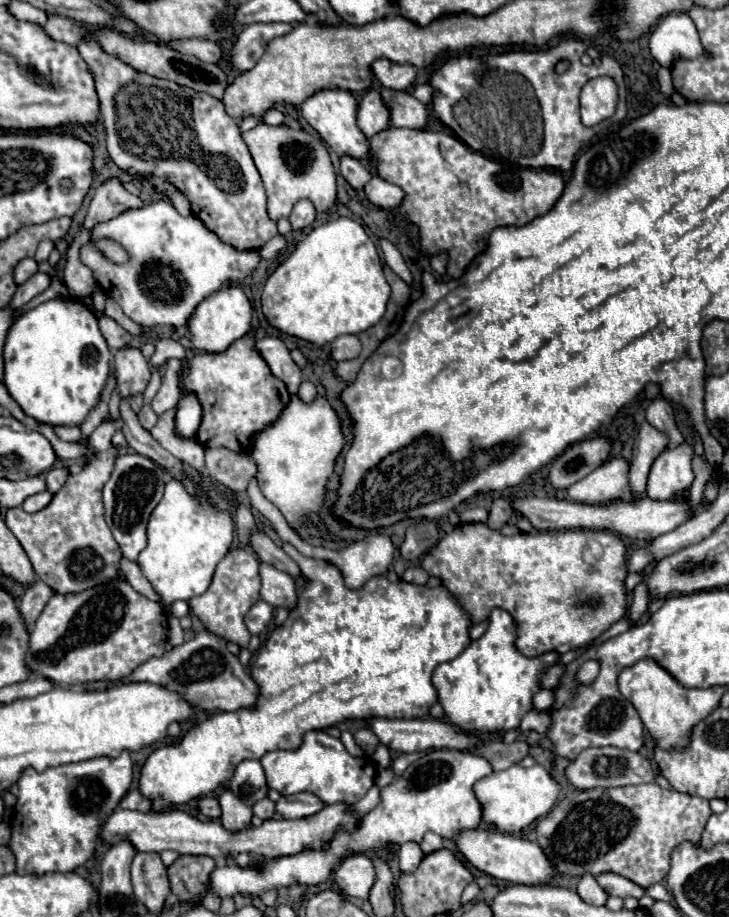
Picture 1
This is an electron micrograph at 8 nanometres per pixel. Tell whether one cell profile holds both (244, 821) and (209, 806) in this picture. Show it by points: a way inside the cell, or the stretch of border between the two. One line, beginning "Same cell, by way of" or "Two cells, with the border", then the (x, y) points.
Two cells, with the border (216, 795), (216, 798), (219, 801), (221, 809), (221, 815), (218, 821)

